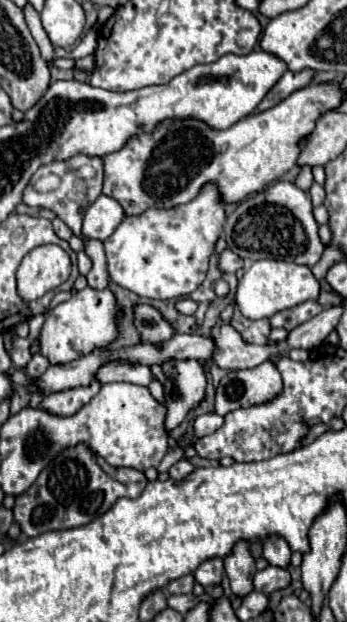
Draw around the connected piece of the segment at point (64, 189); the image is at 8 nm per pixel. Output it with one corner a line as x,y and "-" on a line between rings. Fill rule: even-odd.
78,154
66,162
52,162
46,166
40,166
36,174
32,176
28,188
24,190
22,202
28,206
42,206
50,208
58,218
62,218
76,236
82,236
82,218
86,208
102,194
102,184
104,184
104,164
102,158
88,158
84,154
-
48,182
52,190
40,188
40,184

